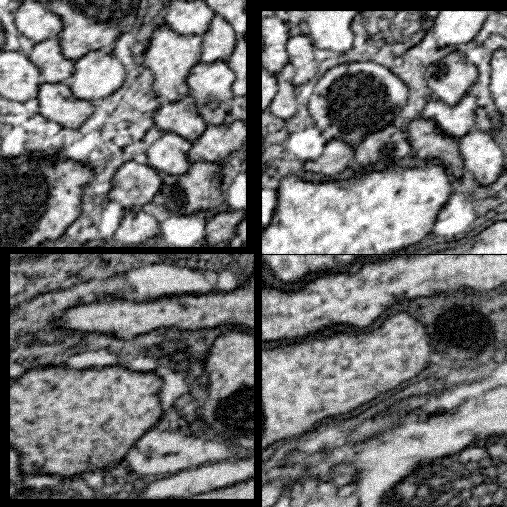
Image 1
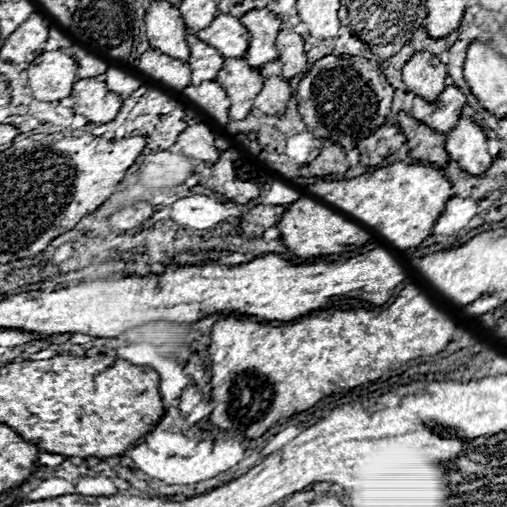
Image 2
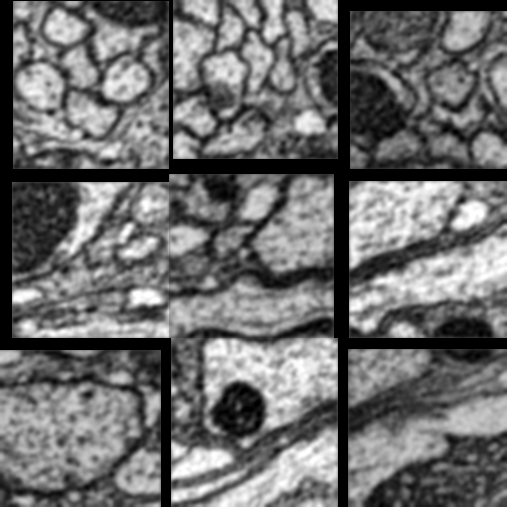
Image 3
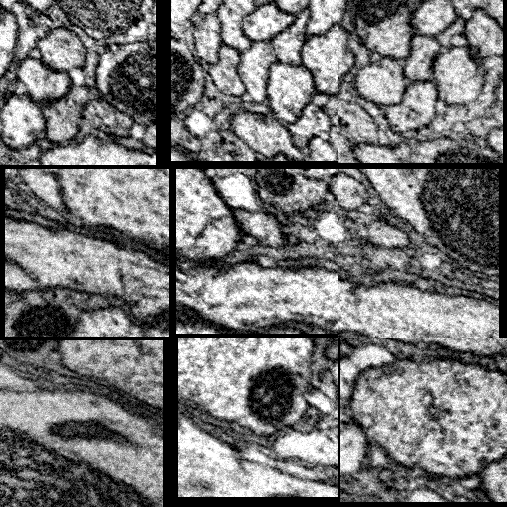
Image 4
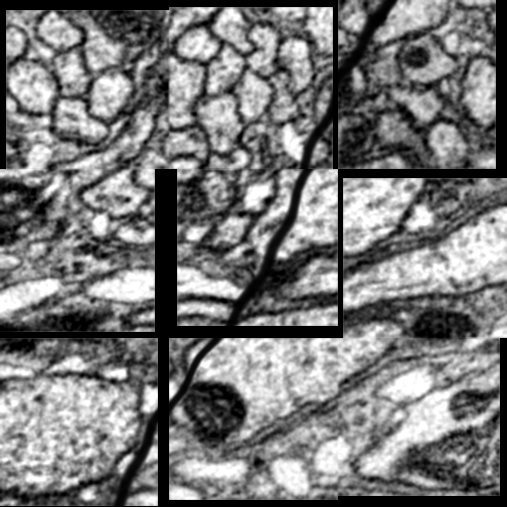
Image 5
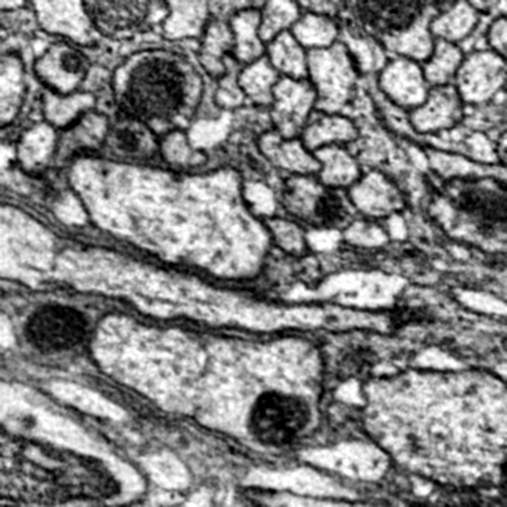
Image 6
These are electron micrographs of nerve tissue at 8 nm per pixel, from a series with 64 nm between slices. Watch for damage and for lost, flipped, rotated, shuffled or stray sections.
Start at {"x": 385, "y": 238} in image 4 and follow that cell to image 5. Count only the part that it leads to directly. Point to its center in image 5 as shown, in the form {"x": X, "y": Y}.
{"x": 141, "y": 232}

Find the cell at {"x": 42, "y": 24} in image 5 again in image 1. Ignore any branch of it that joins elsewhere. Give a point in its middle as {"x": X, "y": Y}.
{"x": 32, "y": 22}

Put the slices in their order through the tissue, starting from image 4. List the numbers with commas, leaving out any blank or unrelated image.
4, 2, 3, 1, 6, 5

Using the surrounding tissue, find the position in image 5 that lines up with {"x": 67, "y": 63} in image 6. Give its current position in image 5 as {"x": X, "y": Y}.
{"x": 418, "y": 57}

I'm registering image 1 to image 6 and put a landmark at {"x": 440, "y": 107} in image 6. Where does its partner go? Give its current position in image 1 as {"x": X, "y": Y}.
{"x": 54, "y": 102}

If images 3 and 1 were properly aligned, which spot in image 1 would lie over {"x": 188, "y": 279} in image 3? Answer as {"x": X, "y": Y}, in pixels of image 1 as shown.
{"x": 211, "y": 270}

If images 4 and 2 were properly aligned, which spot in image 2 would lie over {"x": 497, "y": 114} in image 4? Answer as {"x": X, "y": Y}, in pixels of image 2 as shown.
{"x": 9, "y": 113}

